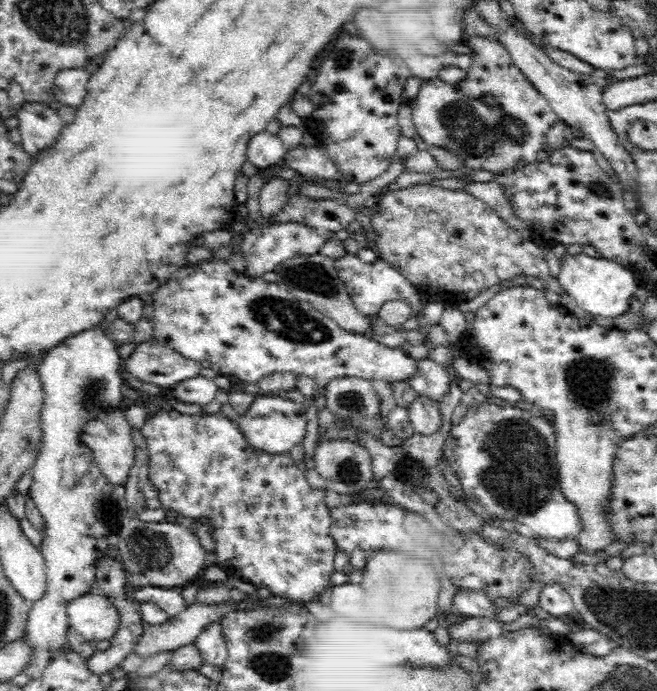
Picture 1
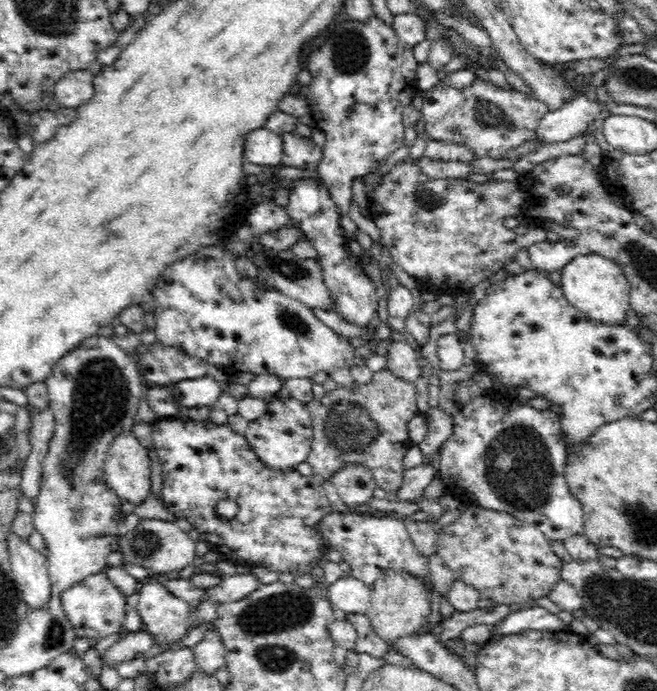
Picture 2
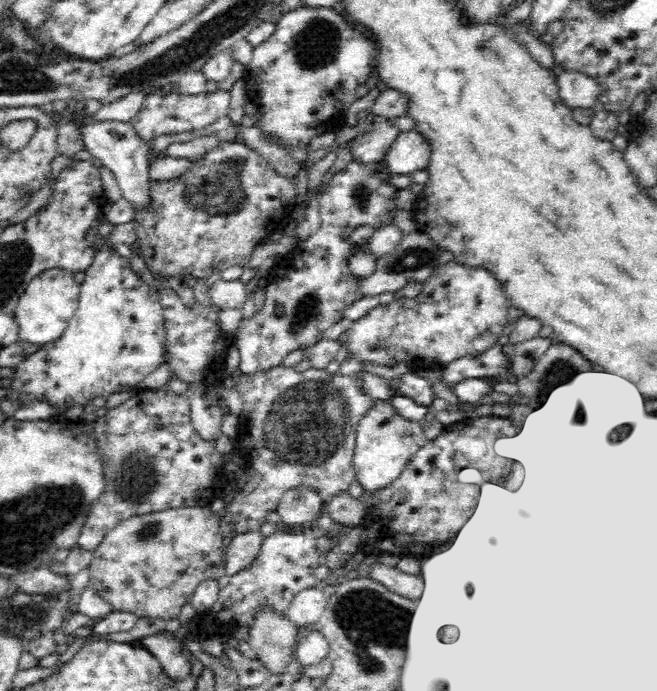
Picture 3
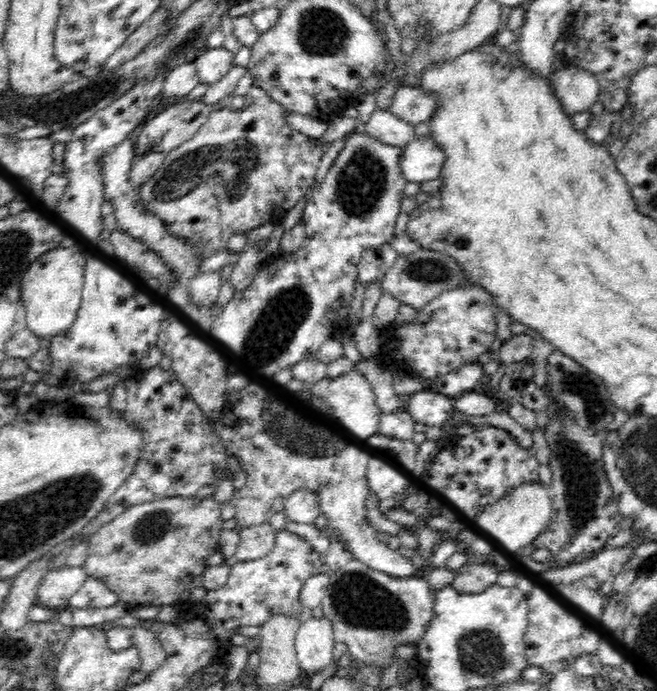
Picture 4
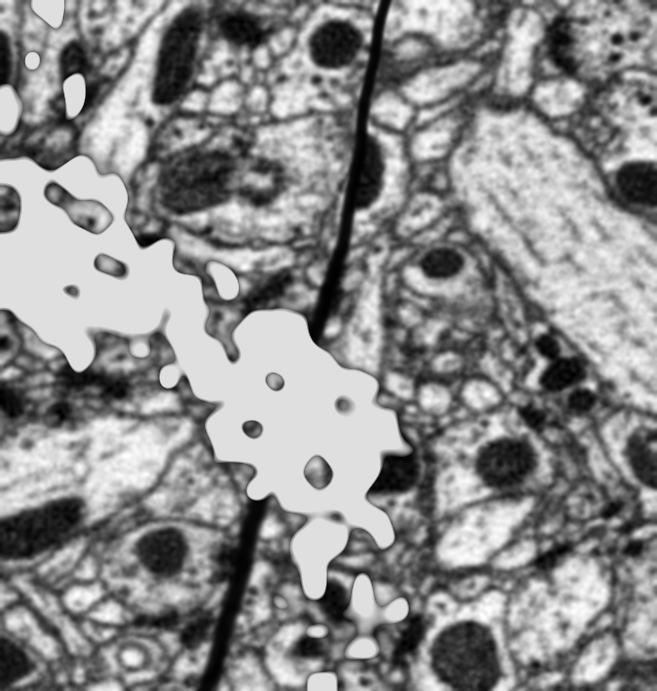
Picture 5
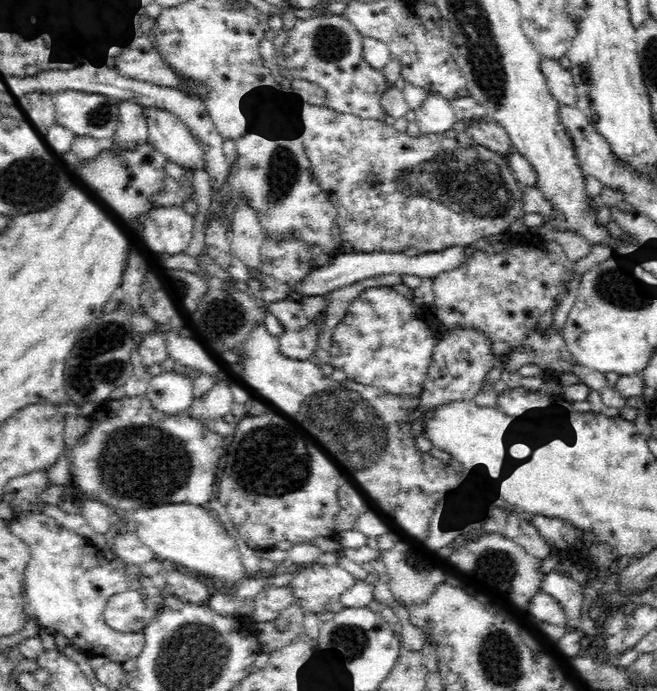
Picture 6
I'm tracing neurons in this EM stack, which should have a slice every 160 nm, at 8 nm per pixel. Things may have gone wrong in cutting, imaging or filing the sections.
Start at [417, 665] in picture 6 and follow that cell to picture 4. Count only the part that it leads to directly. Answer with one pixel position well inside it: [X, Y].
[278, 664]

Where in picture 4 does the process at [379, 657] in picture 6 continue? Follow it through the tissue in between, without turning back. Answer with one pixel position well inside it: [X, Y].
[314, 642]

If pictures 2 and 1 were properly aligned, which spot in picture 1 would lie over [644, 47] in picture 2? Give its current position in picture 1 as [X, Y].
[655, 44]

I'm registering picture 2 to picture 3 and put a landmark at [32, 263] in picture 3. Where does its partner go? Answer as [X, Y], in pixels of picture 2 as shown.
[615, 254]

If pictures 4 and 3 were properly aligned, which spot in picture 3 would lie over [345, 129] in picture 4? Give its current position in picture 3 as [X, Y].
[347, 131]

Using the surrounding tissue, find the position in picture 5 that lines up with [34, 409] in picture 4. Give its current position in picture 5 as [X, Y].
[34, 419]

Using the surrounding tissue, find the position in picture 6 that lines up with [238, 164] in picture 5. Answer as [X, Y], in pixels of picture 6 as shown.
[425, 166]

